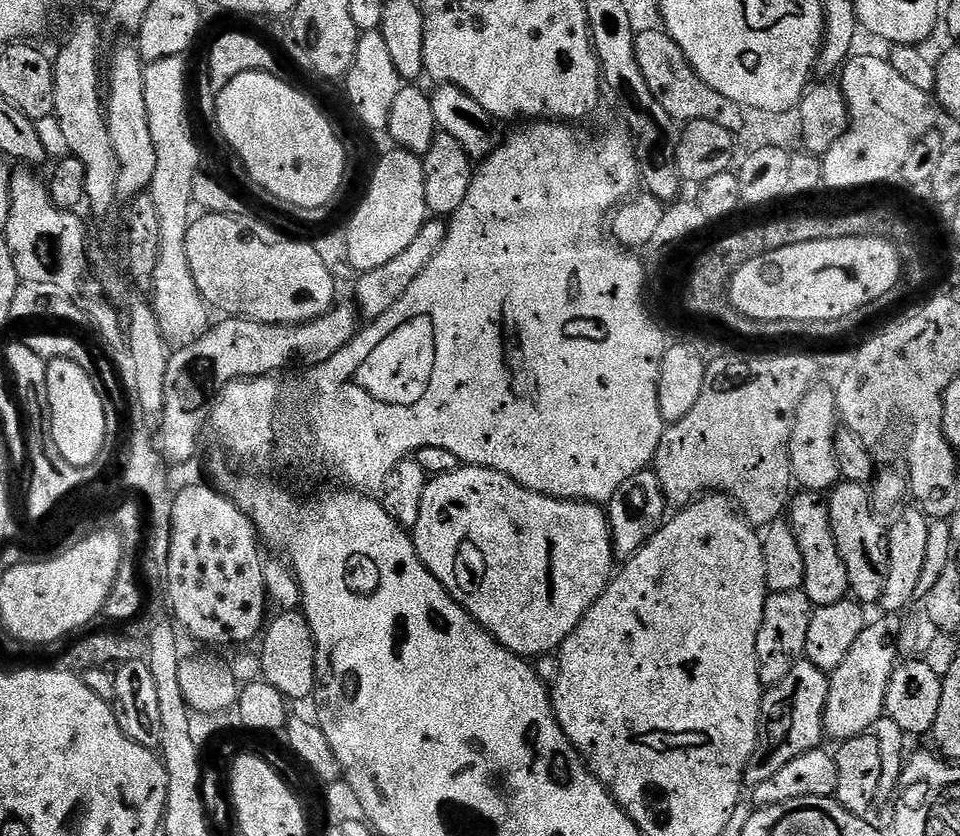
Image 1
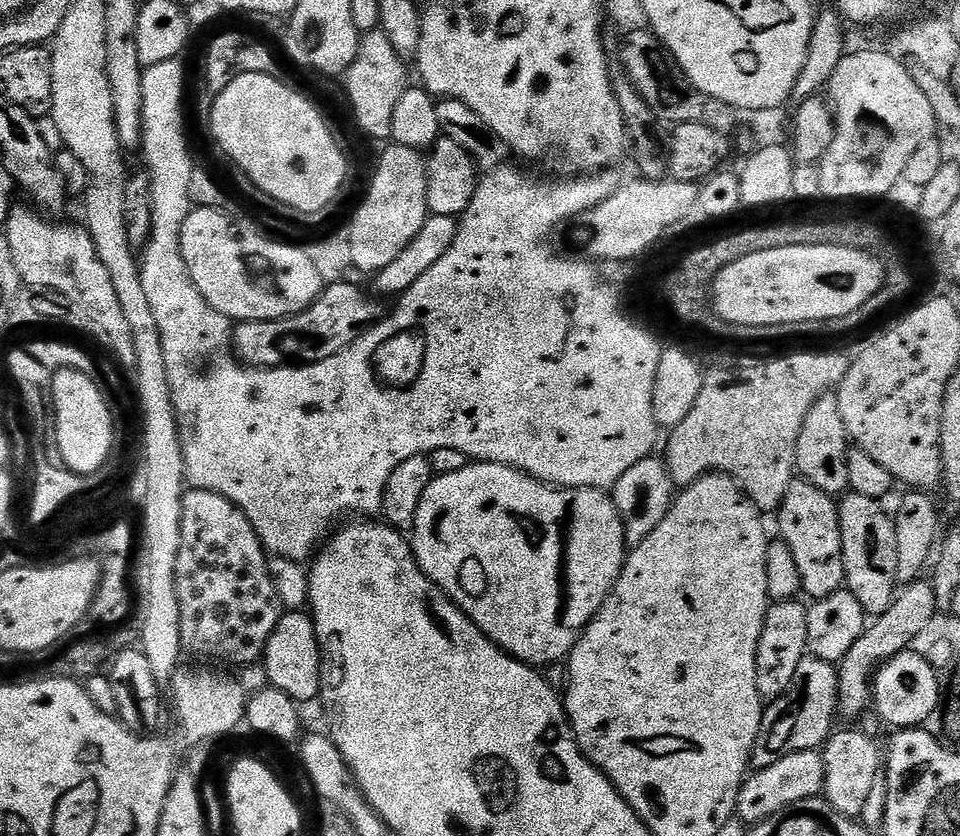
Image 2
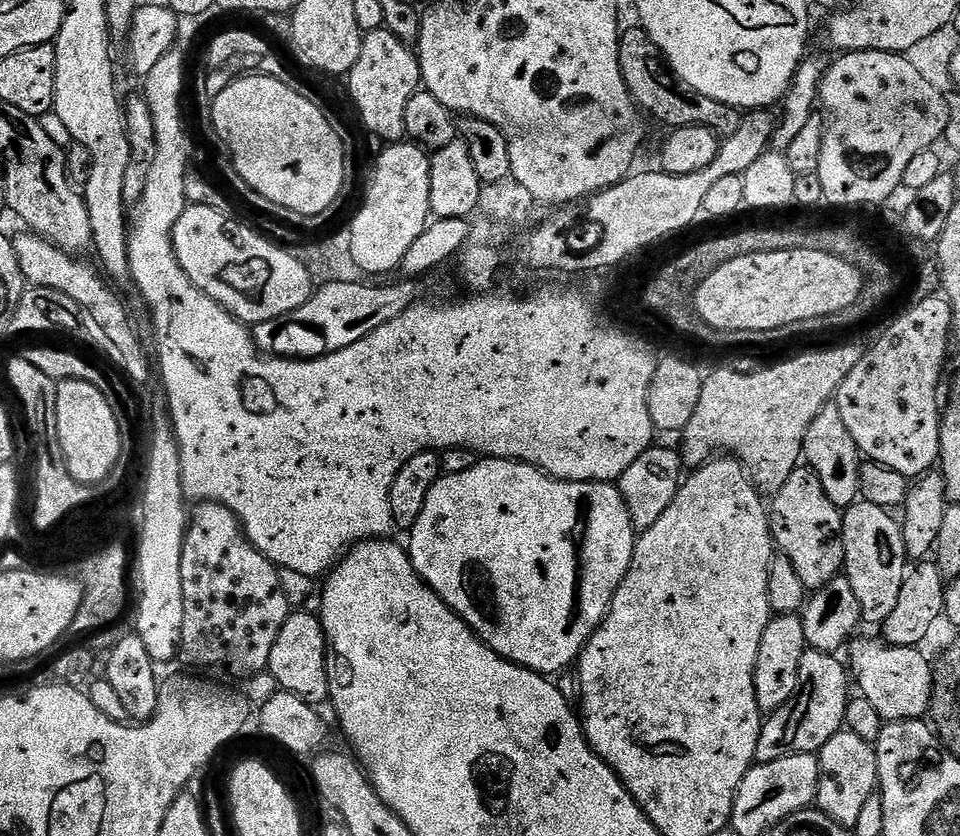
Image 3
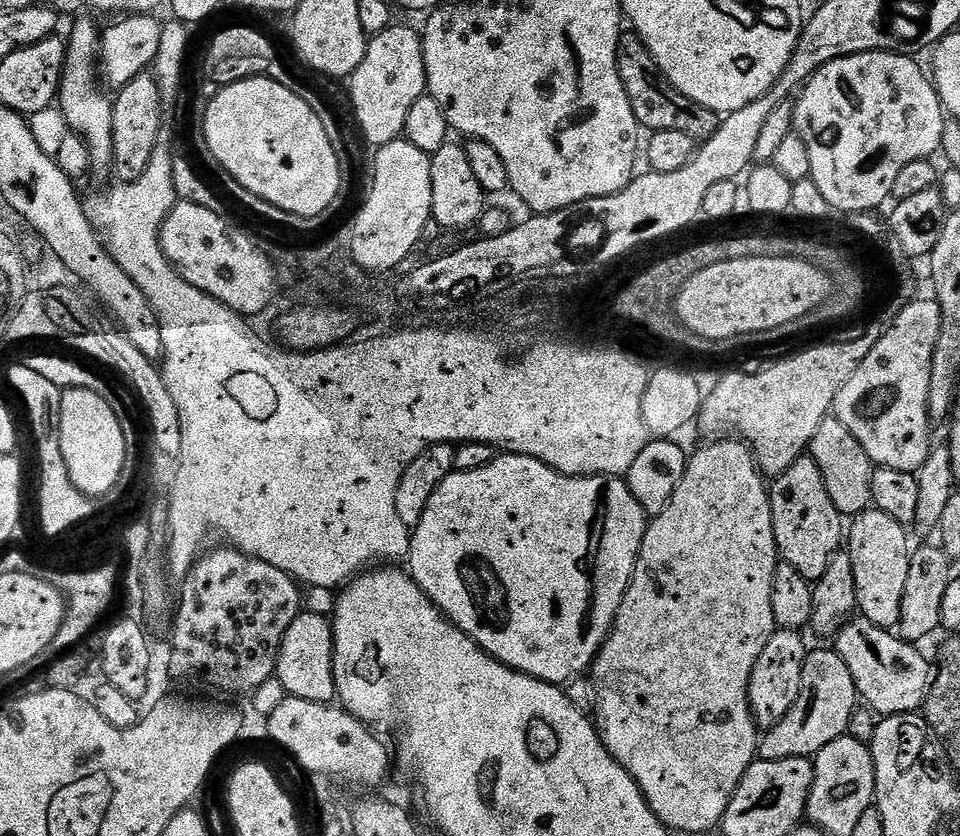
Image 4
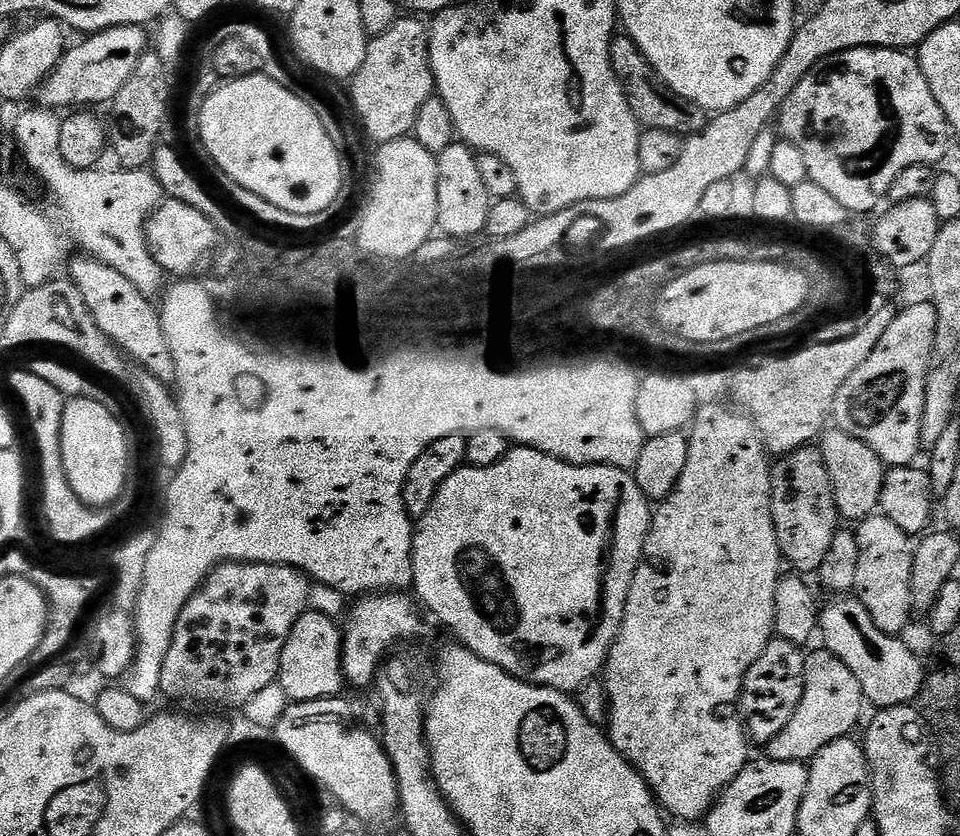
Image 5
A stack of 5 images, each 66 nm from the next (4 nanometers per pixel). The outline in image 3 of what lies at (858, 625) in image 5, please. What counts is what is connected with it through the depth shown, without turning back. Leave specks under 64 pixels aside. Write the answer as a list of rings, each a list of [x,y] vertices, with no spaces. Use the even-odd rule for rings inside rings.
[[[872,640],[851,641],[850,672],[868,704],[881,716],[881,721],[918,720],[929,715],[933,686],[933,665],[916,646],[903,648]]]

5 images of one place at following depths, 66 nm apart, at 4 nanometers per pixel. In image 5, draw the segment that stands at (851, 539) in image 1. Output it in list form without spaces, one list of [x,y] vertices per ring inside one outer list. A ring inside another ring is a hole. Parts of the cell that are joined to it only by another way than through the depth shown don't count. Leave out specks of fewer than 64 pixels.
[[[882,514],[868,516],[855,525],[858,538],[858,578],[855,595],[866,606],[874,626],[891,636],[900,636],[908,628],[914,617],[912,595],[910,594],[910,576],[914,574],[913,537],[903,532],[890,518]]]

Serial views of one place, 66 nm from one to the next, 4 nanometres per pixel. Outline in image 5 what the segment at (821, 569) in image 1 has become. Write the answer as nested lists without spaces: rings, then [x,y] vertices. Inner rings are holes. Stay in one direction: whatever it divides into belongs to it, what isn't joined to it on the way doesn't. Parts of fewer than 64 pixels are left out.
[[[805,446],[781,456],[772,464],[772,513],[774,530],[778,534],[780,555],[785,561],[793,564],[800,574],[819,573],[822,562],[834,542],[834,534],[841,527],[842,517],[834,502],[834,486],[830,486],[830,474],[826,474],[826,462],[822,460],[819,447]]]

